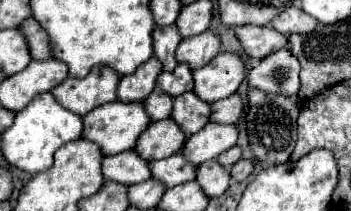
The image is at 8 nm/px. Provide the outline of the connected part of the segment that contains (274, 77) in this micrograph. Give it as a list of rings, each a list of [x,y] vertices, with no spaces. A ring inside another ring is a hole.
[[[288,48],[274,52],[268,58],[262,58],[256,66],[248,70],[248,84],[254,88],[260,88],[268,94],[280,94],[280,96],[294,96],[300,90],[300,64],[296,56]]]

